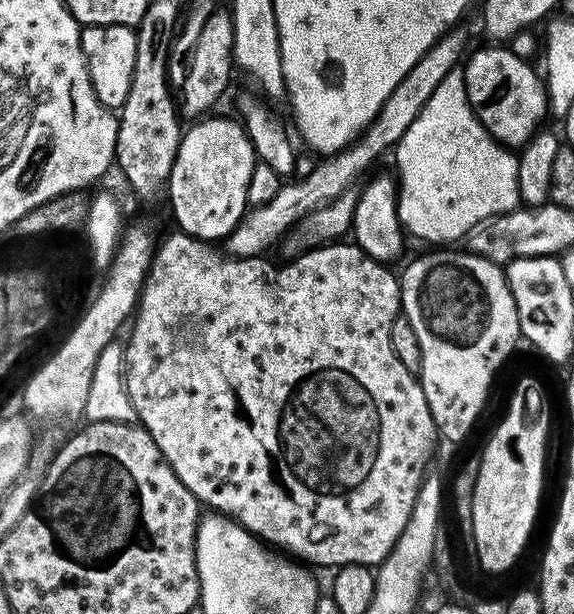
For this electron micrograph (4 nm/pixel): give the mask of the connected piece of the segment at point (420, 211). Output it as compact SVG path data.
M461 67L448 70L444 80L440 82L440 86L436 86L436 90L432 90L432 98L428 98L428 102L424 106L424 110L420 110L420 114L416 118L416 122L412 122L412 126L408 126L408 130L402 135L402 141L396 145L396 153L398 152L398 176L396 175L396 199L398 201L398 217L402 223L403 229L407 233L410 232L418 240L427 240L430 246L450 246L453 240L461 241L466 233L472 230L472 226L476 226L480 222L484 222L493 216L499 216L505 212L519 207L520 201L518 197L517 186L517 170L518 159L511 149L501 145L498 141L493 140L488 134L486 127L478 120L478 116L472 110L472 106L468 102L468 94L466 93L466 73Z

